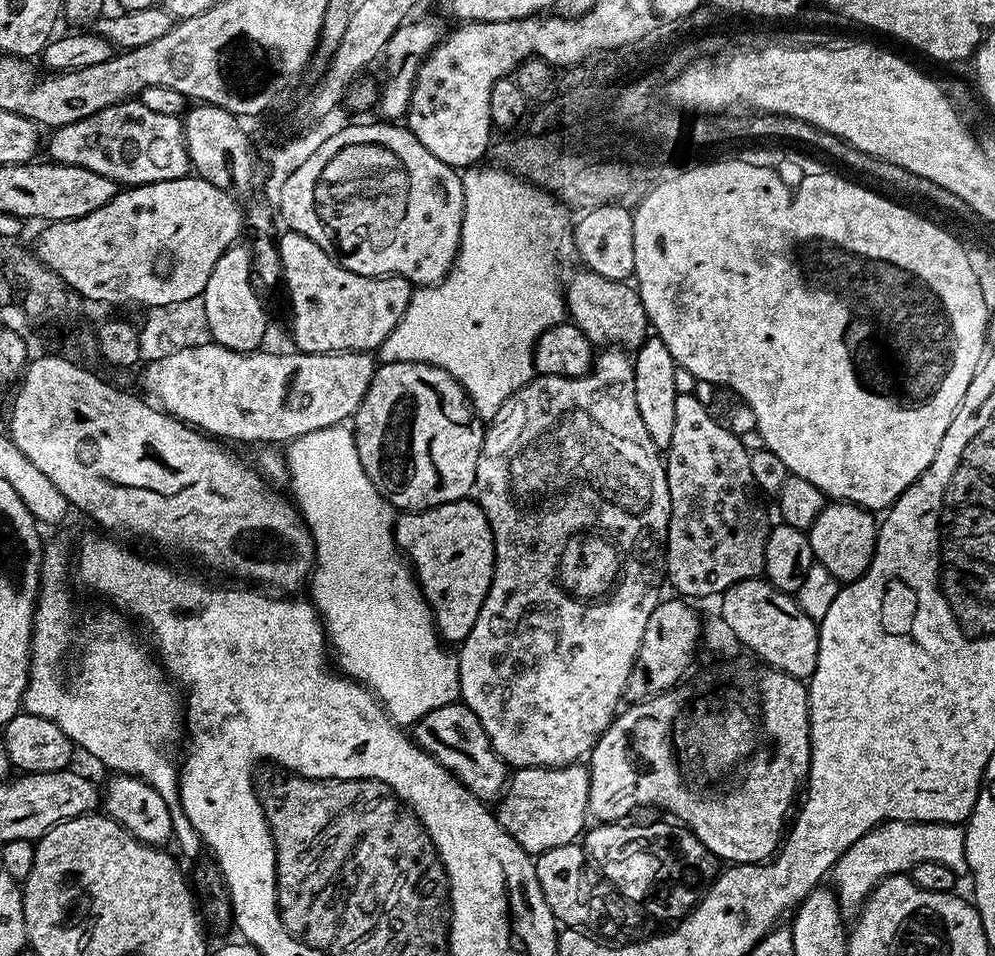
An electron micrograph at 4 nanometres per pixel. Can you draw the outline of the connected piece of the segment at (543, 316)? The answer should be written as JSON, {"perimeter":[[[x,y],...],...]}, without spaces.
{"perimeter":[[[472,166],[463,173],[464,217],[456,261],[439,284],[420,286],[413,291],[406,314],[380,343],[383,363],[409,360],[432,364],[449,372],[464,387],[472,411],[481,421],[491,422],[496,411],[533,378],[532,348],[546,330],[565,323],[566,305],[560,260],[574,252],[574,220],[569,209],[551,192],[544,191],[515,173],[499,166]]]}

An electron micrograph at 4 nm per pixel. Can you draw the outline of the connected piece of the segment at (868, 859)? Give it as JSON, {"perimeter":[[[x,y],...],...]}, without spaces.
{"perimeter":[[[887,820],[876,825],[852,843],[833,868],[832,884],[841,913],[848,918],[855,917],[881,880],[909,873],[914,866],[924,861],[940,862],[954,870],[958,878],[965,877],[969,871],[964,828],[960,824],[909,820]]]}

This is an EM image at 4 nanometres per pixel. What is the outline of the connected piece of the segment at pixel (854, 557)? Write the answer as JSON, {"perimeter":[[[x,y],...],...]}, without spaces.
{"perimeter":[[[828,502],[818,514],[818,518],[807,529],[808,541],[812,547],[815,563],[826,566],[830,574],[841,582],[851,582],[862,575],[870,566],[872,556],[876,553],[876,534],[878,531],[878,520],[869,509],[859,508],[857,504],[846,504],[843,502]]]}

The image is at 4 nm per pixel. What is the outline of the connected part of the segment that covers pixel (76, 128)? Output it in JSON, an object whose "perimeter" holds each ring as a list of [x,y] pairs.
{"perimeter":[[[136,98],[106,106],[98,114],[90,114],[90,118],[55,129],[49,136],[46,152],[48,148],[55,163],[94,170],[94,174],[102,174],[102,178],[110,178],[120,186],[166,182],[190,172],[181,117],[157,114]]]}

